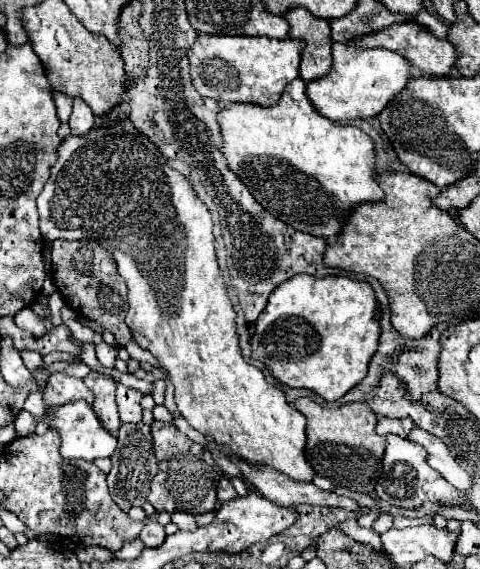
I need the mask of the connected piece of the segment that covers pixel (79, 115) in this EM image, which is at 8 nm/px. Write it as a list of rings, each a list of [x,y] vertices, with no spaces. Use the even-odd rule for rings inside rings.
[[[73,100],[73,114],[69,118],[69,128],[73,136],[85,136],[95,126],[95,118],[91,108],[85,108],[83,100]]]

